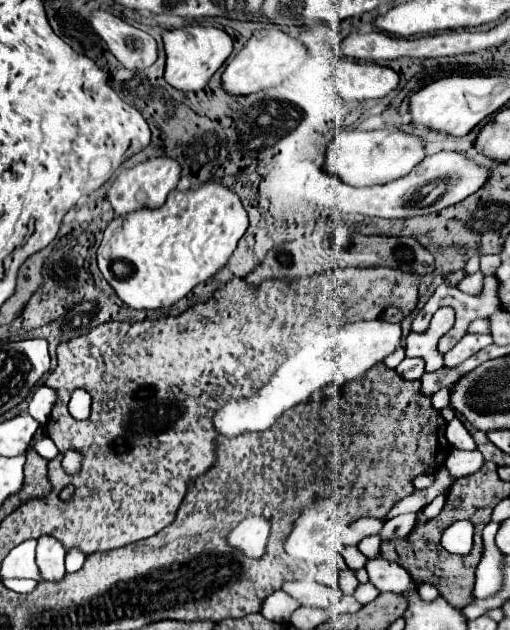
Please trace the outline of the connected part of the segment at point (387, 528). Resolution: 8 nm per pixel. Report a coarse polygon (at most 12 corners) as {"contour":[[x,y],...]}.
{"contour":[[416,515],[384,523],[382,539],[404,539],[416,525]]}

